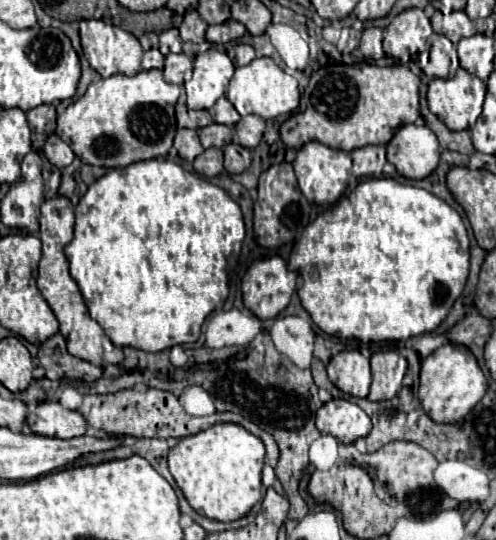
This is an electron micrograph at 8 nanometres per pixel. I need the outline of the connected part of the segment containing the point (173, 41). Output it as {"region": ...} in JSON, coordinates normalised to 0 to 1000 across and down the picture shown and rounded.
{"region":[[[339,54],[339,57],[323,61],[323,94],[327,94],[327,102],[367,94],[367,72],[363,72],[359,54]]]}

